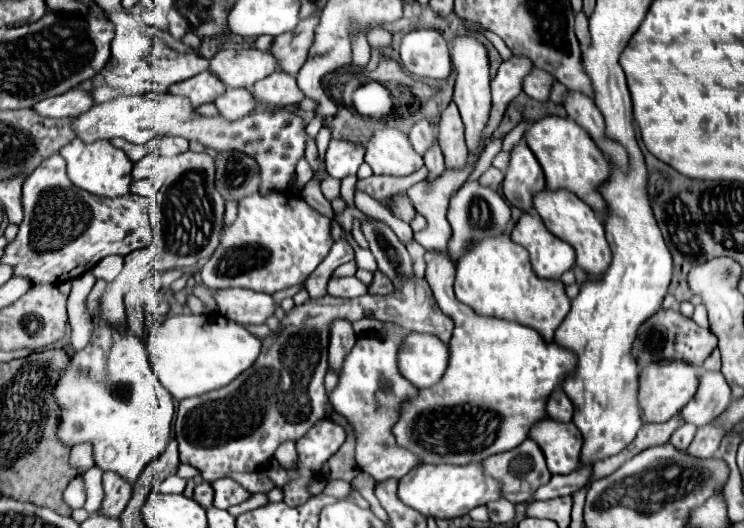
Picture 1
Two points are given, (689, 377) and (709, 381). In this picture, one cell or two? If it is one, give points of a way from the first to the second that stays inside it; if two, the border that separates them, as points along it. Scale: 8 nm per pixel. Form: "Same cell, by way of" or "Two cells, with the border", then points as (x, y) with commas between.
Two cells, with the border (679, 415), (680, 410), (685, 408), (686, 404), (696, 394), (700, 385), (700, 376), (704, 370)

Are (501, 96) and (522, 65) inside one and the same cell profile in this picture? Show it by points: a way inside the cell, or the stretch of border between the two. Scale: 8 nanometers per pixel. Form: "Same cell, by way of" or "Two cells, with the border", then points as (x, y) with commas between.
Same cell, by way of (515, 83)

